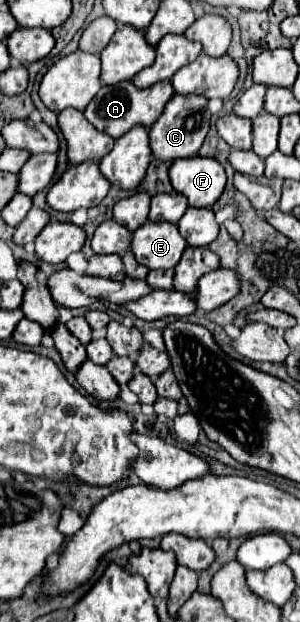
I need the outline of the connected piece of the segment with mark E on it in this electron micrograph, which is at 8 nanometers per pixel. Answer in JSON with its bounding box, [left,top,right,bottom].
[131,220,187,270]

